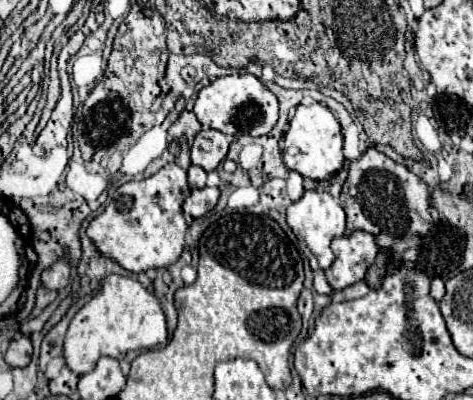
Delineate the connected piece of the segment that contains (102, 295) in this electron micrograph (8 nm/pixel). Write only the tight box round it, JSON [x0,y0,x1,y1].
[63,273,167,375]

